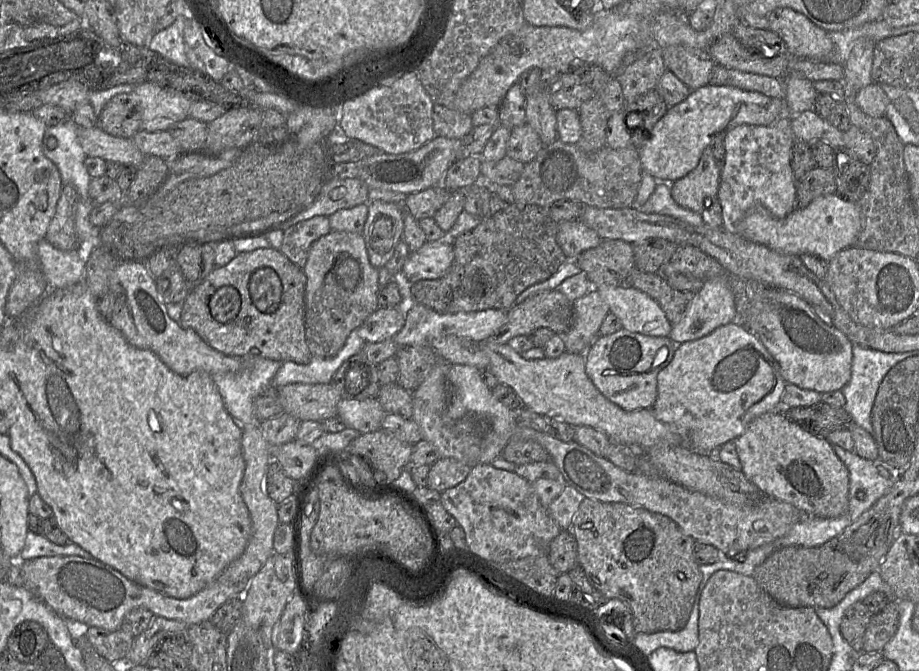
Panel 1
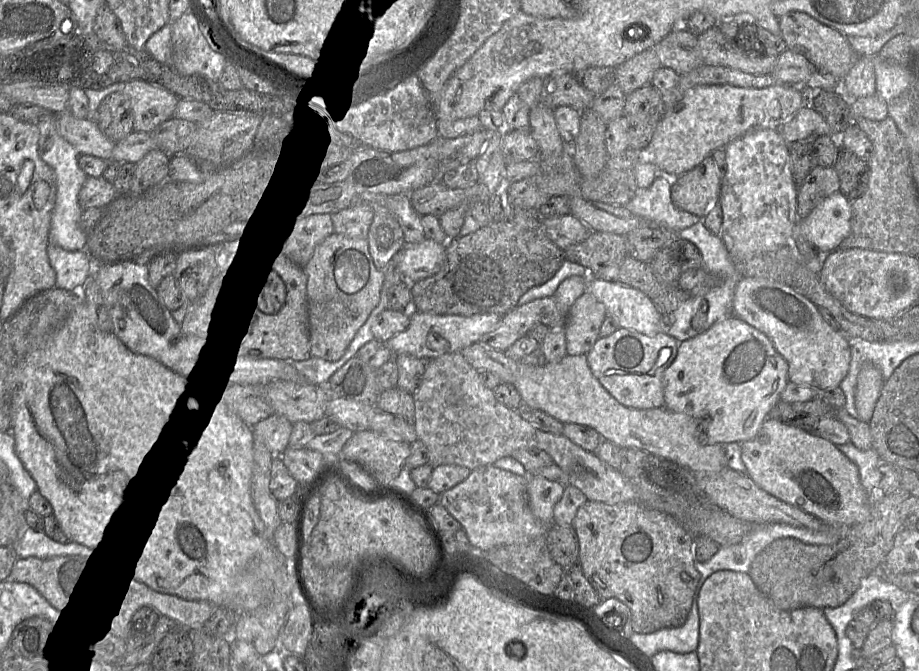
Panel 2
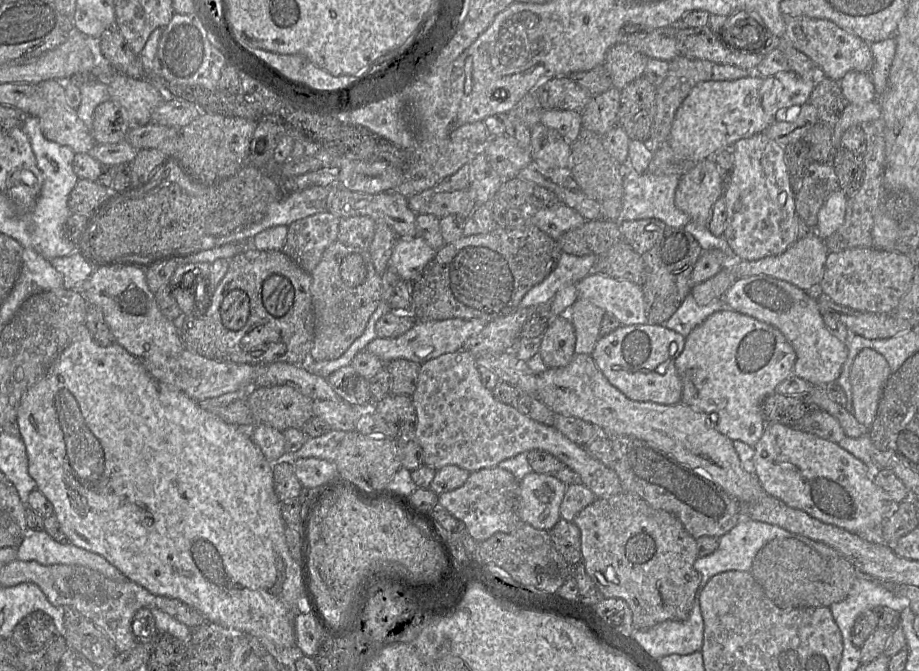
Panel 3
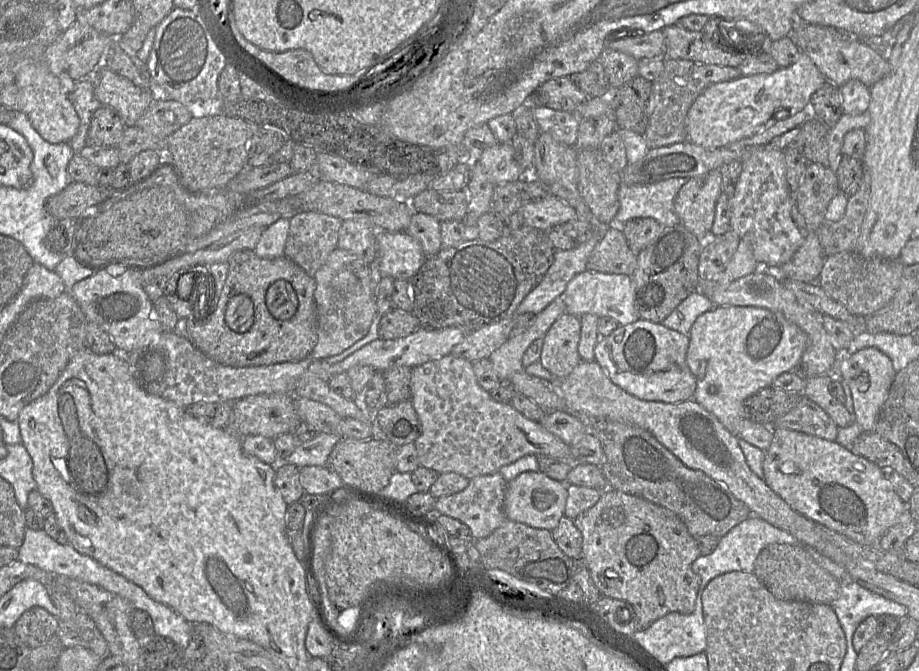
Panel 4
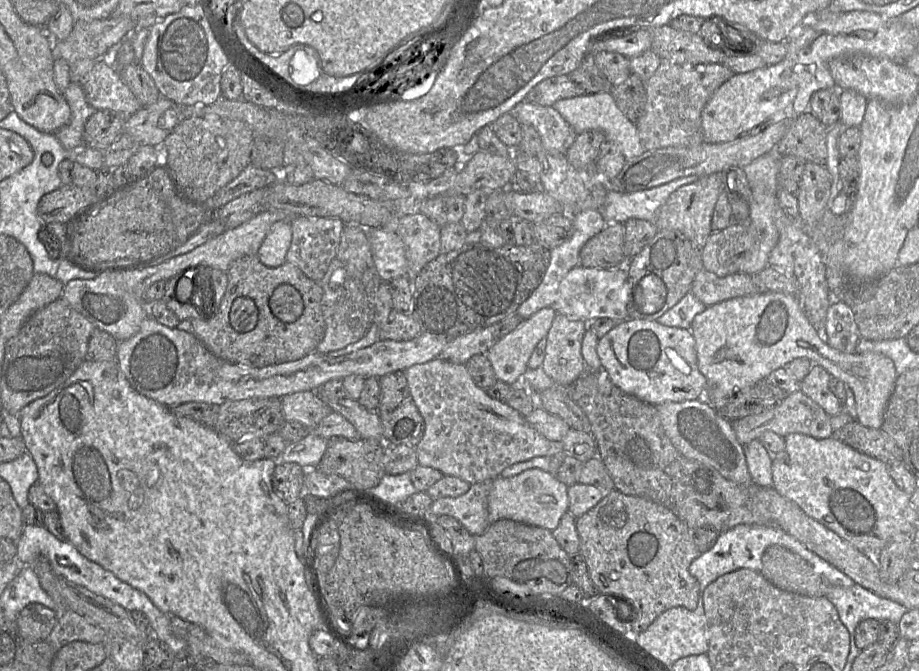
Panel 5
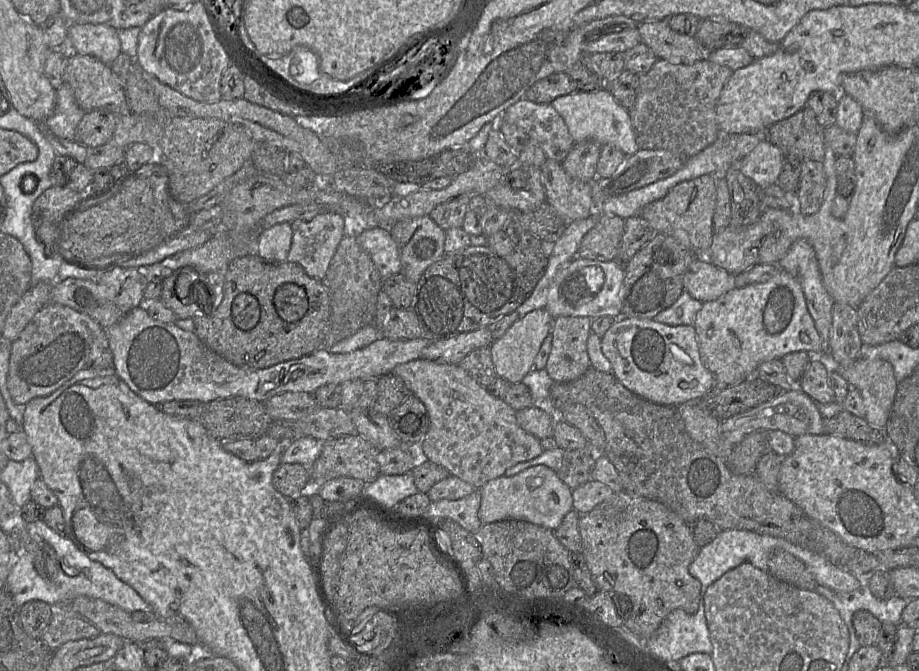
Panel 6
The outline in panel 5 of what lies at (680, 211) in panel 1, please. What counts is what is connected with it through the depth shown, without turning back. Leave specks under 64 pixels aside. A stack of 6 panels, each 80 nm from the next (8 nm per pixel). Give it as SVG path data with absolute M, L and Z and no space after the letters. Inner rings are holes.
M697 176L675 179L669 183L634 193L608 191L602 214L606 223L622 223L630 219L652 221L669 196L678 188L697 181Z

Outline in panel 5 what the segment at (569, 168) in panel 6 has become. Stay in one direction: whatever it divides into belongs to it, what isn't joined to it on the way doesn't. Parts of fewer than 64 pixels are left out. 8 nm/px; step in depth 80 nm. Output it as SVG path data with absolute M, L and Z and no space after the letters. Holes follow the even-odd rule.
M585 131L576 136L574 143L568 149L568 162L579 171L593 169L602 144L606 141L600 131Z

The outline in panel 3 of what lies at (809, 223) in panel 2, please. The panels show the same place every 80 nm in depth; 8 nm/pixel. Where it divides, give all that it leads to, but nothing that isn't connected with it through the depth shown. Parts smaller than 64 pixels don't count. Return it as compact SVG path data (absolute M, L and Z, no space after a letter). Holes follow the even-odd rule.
M839 189L831 194L819 210L814 230L822 240L825 241L843 225L847 201L847 196Z

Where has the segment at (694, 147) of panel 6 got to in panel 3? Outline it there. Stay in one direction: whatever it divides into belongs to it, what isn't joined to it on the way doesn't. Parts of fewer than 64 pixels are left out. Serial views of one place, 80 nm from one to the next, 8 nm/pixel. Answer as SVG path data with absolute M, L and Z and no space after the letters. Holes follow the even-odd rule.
M682 55L677 56L668 64L665 79L656 87L655 113L650 137L650 144L653 147L666 144L678 108L697 84L707 81L732 81L749 75L748 71L736 66L716 64L707 60L689 59Z

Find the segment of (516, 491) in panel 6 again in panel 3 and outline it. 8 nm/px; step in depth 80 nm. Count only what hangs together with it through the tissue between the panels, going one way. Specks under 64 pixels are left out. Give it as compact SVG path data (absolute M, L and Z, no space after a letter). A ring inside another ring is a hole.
M536 472L519 481L516 512L521 522L550 531L560 517L560 505L567 485L554 475Z

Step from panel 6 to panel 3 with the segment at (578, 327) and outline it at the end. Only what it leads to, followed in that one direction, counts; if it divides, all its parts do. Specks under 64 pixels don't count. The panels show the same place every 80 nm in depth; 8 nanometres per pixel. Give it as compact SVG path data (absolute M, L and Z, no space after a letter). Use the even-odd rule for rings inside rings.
M566 315L552 318L541 336L539 353L548 368L566 366L576 355L576 335L573 324Z

